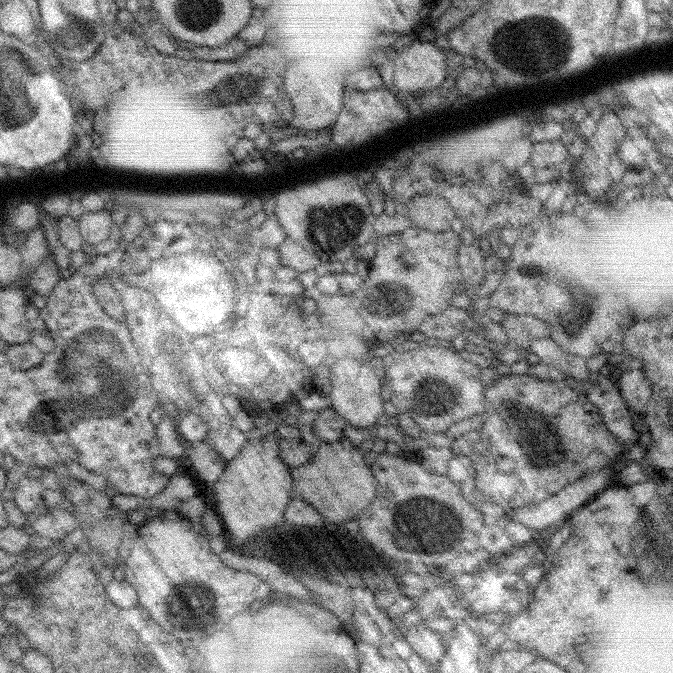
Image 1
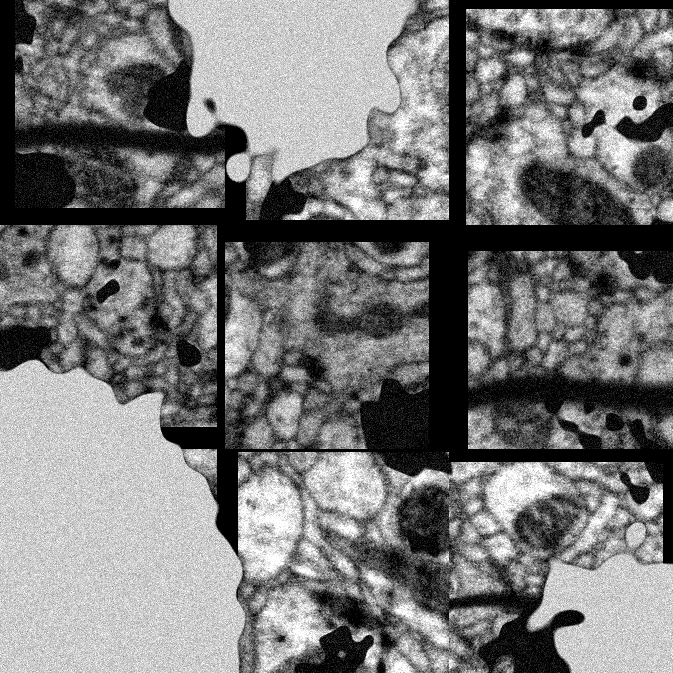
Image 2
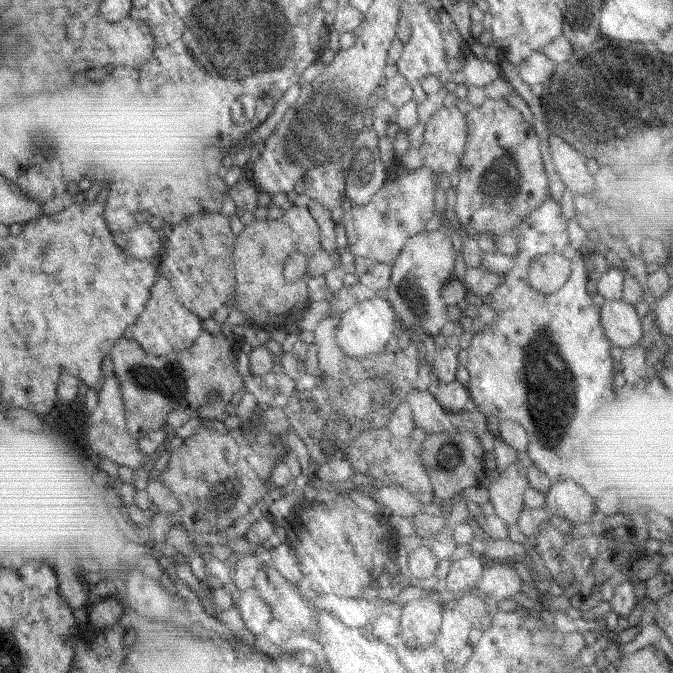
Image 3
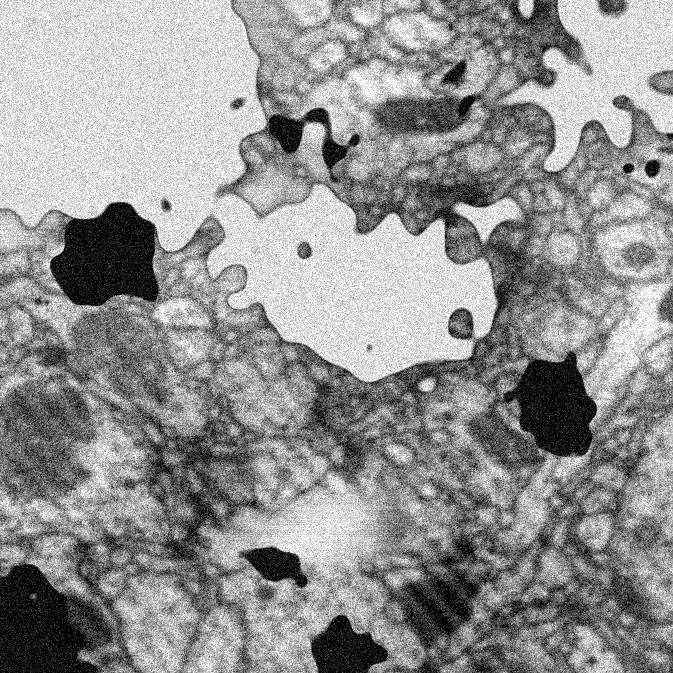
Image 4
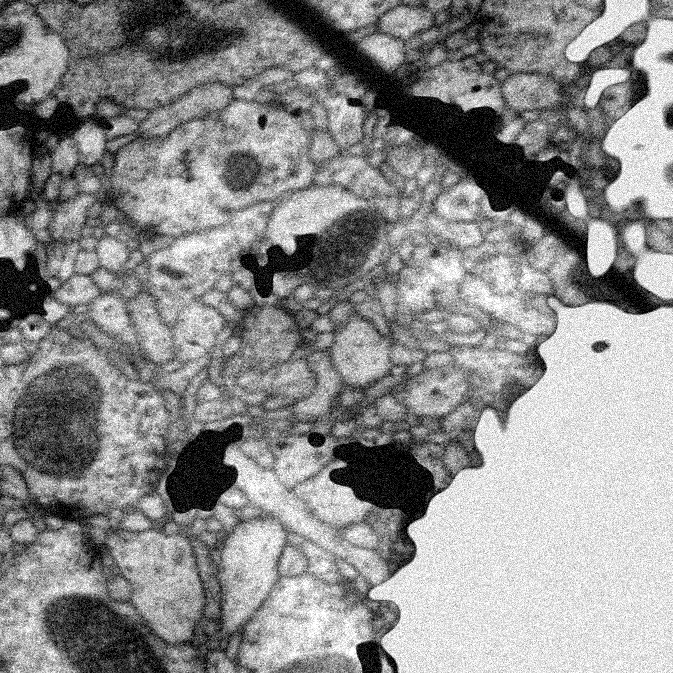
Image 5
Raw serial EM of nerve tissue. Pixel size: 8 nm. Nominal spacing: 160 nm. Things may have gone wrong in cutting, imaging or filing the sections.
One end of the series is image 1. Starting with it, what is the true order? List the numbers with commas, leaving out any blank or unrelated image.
1, 2, 5, 4, 3

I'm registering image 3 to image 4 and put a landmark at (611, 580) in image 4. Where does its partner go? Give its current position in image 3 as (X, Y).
(84, 603)

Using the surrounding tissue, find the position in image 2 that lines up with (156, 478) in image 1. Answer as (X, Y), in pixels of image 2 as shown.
(624, 26)

